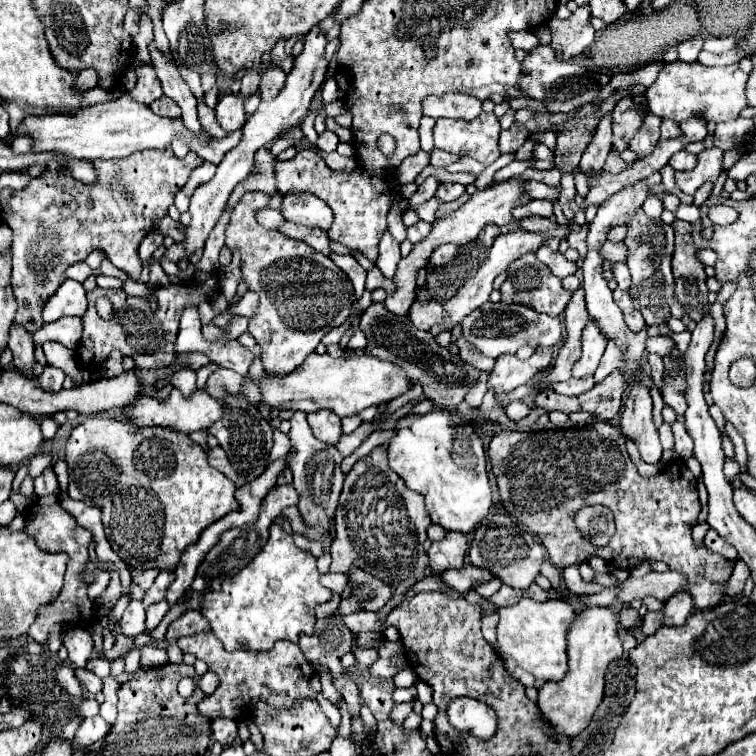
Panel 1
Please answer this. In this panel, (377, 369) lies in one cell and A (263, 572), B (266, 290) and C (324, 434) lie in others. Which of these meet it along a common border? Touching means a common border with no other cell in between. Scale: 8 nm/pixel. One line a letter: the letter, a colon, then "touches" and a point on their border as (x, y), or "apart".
A: apart
B: touches (292, 370)
C: touches (325, 408)

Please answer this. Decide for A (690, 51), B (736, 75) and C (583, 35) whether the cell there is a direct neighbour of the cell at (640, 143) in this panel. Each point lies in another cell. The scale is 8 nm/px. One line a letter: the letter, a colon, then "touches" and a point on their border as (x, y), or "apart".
A: apart
B: touches (655, 114)
C: apart

